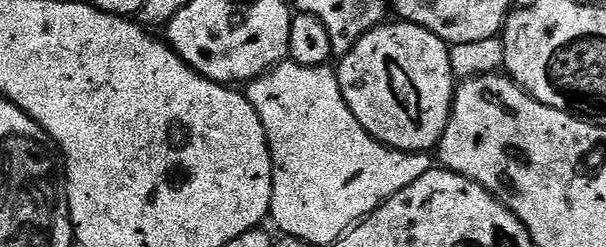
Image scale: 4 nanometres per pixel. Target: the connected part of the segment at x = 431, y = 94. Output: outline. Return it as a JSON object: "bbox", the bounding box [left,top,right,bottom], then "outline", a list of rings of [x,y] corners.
{"bbox":[337,21,457,153],"outline":[[[406,21],[384,22],[373,28],[353,45],[348,55],[338,60],[337,74],[341,93],[353,109],[353,117],[387,147],[412,153],[431,153],[436,150],[451,120],[451,106],[455,104],[457,76],[451,64],[451,47],[429,29]]]}

